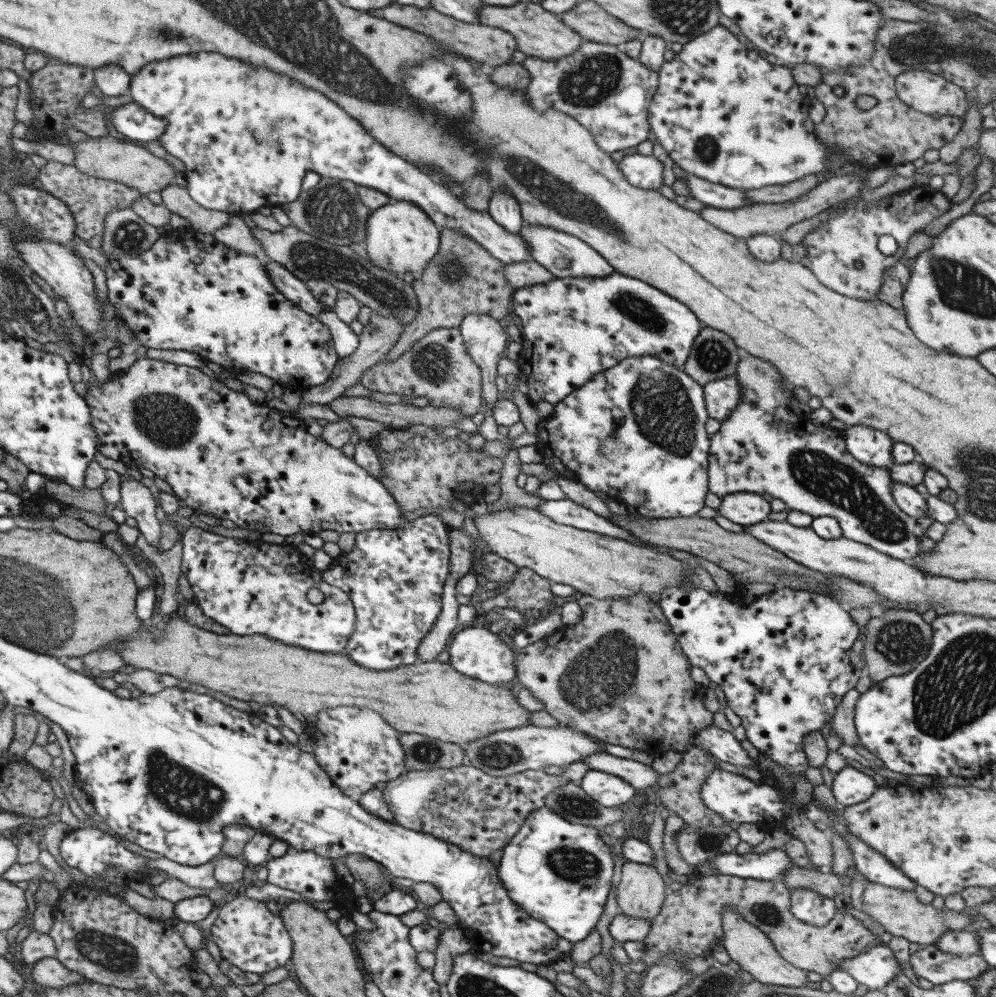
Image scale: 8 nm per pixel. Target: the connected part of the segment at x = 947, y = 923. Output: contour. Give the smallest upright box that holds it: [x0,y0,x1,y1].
[861,882,970,946]

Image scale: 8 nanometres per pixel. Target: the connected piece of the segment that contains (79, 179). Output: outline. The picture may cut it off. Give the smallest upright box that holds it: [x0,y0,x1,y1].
[37,161,143,241]

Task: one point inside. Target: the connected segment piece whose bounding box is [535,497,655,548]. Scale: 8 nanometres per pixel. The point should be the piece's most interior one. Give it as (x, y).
(567, 512)

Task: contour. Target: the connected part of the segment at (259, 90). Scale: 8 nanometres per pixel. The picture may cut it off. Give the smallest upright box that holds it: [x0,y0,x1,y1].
[128,52,532,264]

